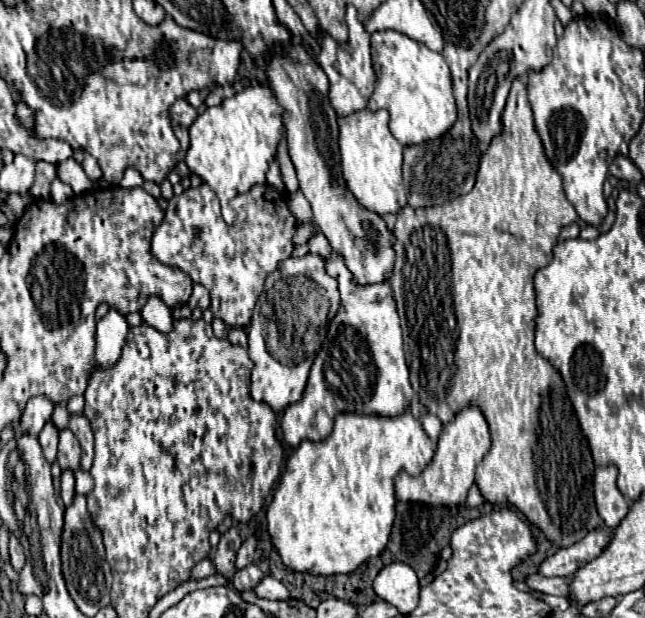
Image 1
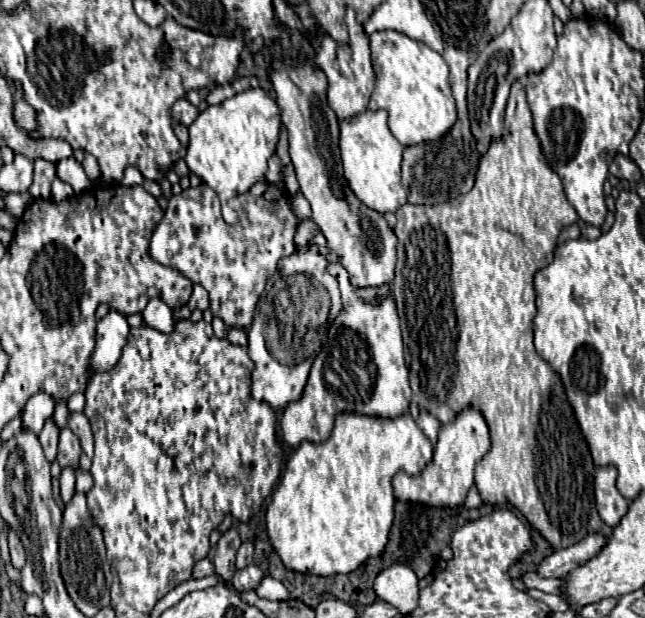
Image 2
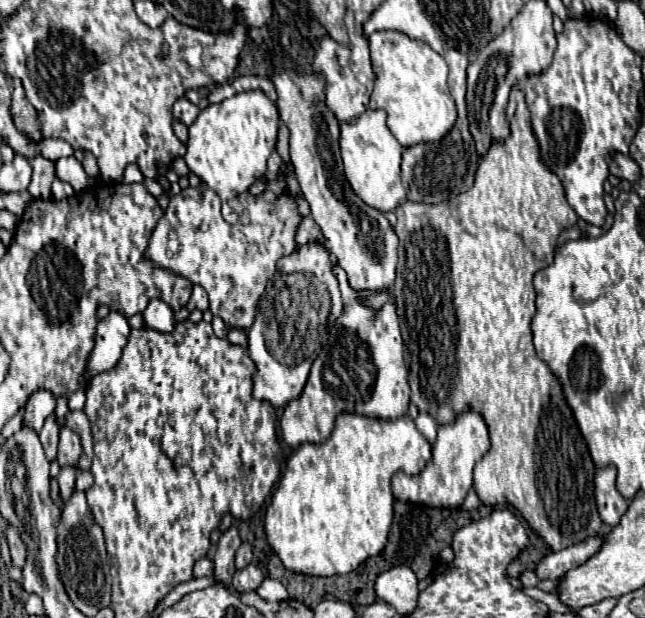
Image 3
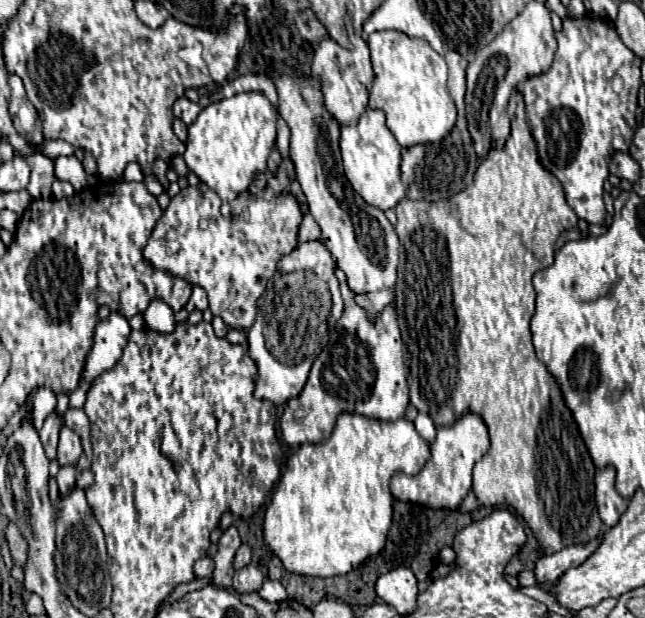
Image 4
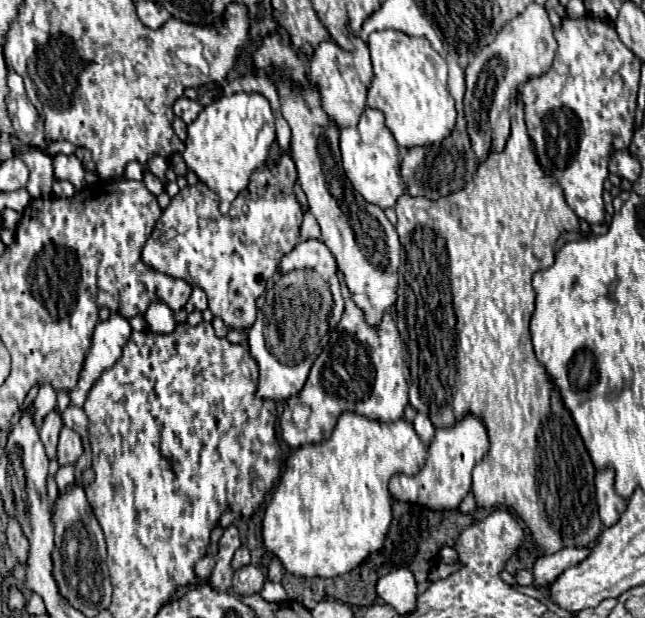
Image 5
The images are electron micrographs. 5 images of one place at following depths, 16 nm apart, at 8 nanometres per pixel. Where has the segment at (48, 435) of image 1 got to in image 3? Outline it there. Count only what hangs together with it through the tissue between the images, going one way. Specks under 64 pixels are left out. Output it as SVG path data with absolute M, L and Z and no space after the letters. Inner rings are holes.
M50 416L46 422L44 422L44 428L40 430L40 442L42 442L42 448L44 448L44 454L46 458L52 462L56 458L56 446L58 446L58 432L60 432L60 426L56 424L54 416Z

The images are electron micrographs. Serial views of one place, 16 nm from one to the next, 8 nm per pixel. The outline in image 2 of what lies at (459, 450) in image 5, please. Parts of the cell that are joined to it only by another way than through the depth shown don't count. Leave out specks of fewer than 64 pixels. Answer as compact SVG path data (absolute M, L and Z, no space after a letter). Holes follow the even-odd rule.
M464 408L456 418L440 428L432 462L418 476L396 474L394 496L404 502L422 502L428 506L462 506L470 486L474 484L474 468L490 450L490 432L484 416L476 408Z

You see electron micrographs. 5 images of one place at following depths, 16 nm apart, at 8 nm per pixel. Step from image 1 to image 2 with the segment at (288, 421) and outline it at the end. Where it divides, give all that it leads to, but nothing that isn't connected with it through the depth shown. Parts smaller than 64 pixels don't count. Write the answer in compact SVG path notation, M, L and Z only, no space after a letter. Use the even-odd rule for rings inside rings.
M330 258L328 272L340 284L342 310L328 328L328 342L312 364L302 398L288 404L280 420L284 440L292 448L298 448L304 440L324 442L332 432L336 412L396 418L408 412L412 402L412 388L402 350L400 318L396 314L392 290L352 288L348 270L340 264L340 258ZM384 292L388 292L388 296L384 296ZM376 296L384 296L384 300L376 304Z

